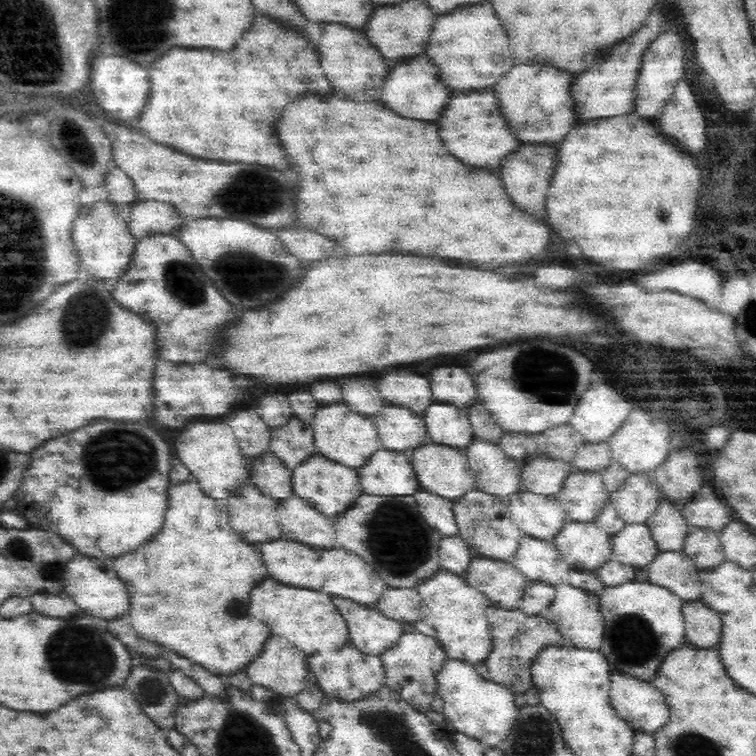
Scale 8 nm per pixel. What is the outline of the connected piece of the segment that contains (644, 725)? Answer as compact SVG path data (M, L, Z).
M612 671L611 705L635 731L654 736L670 720L670 707L651 683Z

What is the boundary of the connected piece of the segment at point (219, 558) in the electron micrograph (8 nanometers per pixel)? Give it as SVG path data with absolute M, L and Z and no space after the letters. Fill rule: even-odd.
M197 481L172 485L169 500L170 506L168 506L164 528L160 528L160 532L152 536L152 540L140 544L140 548L134 548L132 552L126 552L124 556L116 556L112 560L118 576L124 580L130 594L130 608L128 608L130 622L144 638L174 648L174 652L202 664L204 670L210 674L217 676L234 674L237 670L246 669L256 656L264 652L264 644L270 638L270 630L268 626L262 626L260 620L252 620L248 616L232 618L228 608L230 606L228 594L248 594L264 578L268 578L264 576L268 572L258 556L256 546L246 544L230 528L228 516L222 510L224 500L216 500L204 494ZM226 574L228 578L232 578L230 582L224 580Z

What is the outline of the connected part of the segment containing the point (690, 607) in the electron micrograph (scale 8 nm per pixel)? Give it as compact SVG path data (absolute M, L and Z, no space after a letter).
M702 600L685 601L683 615L686 640L701 649L718 649L723 623L721 615Z

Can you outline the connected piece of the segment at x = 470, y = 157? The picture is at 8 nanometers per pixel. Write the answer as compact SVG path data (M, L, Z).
M495 86L470 88L456 94L439 123L448 148L462 160L474 164L501 164L505 155L518 150L523 143L513 129L511 118L504 112L503 97L497 93Z

